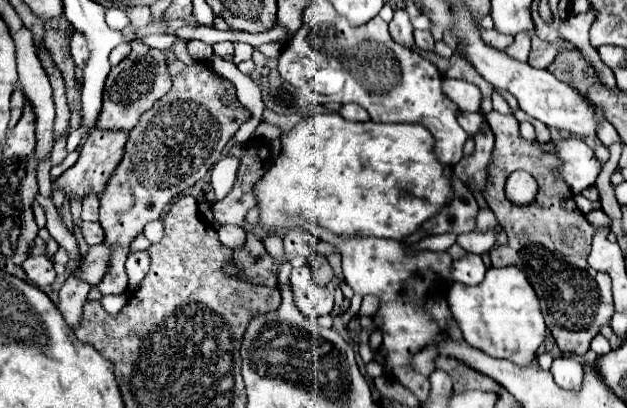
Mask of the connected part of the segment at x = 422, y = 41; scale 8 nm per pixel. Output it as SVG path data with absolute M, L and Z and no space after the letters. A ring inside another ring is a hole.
M415 31L415 43L423 51L433 51L433 35L431 31Z

